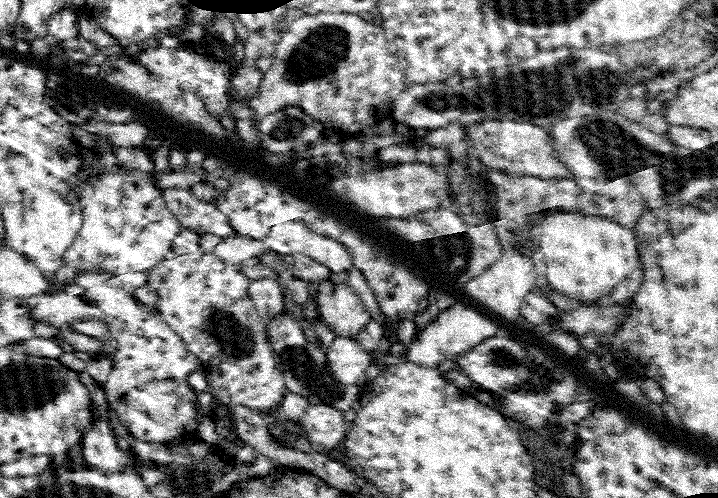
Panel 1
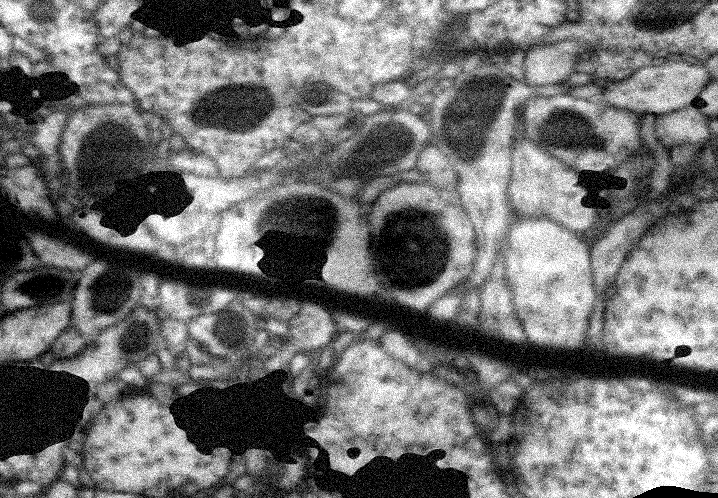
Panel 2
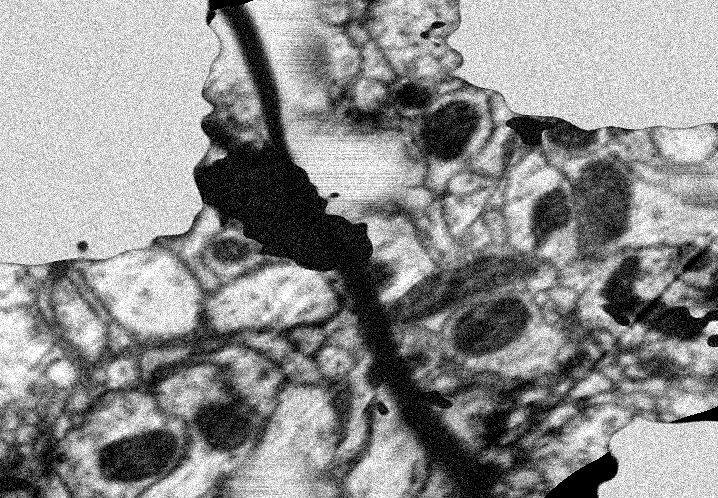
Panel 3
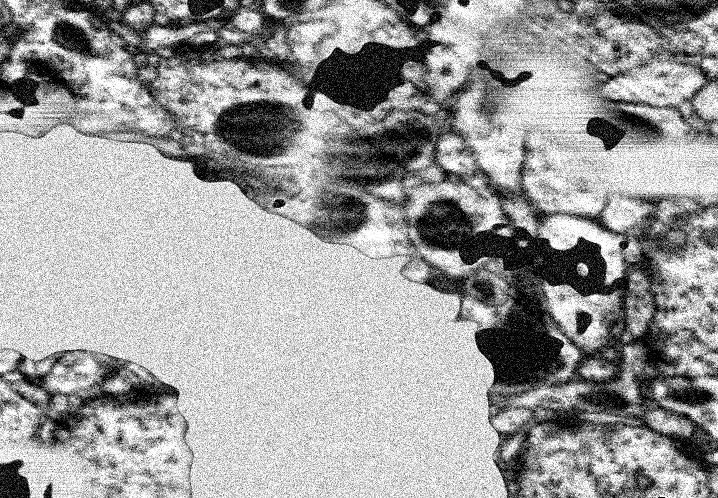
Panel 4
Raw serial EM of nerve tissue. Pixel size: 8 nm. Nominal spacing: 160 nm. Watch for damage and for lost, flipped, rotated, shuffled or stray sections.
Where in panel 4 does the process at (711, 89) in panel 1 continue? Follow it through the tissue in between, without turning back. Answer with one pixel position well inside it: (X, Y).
(666, 85)

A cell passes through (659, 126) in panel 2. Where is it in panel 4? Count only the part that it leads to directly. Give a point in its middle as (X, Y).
(713, 103)

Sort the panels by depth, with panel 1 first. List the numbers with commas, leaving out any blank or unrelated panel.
1, 2, 4, 3

